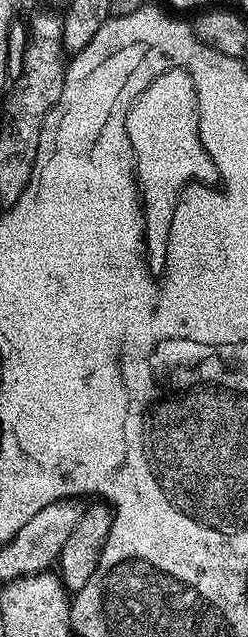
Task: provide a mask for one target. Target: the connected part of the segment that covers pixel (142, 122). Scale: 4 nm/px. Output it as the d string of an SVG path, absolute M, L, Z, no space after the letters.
M181 69L168 70L142 91L127 115L127 135L137 160L137 183L145 215L147 260L153 271L164 270L171 223L181 194L194 183L218 180L211 155L201 153L201 145L197 145L197 132L201 129L197 117L193 117L193 87Z

